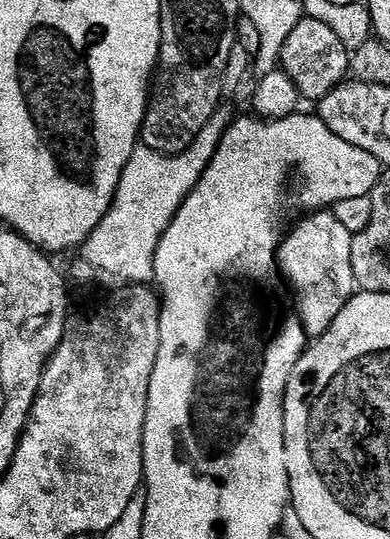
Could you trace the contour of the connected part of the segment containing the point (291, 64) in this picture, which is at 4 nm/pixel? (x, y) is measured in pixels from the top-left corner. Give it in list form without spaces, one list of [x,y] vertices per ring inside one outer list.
[[[303,17],[284,41],[280,69],[292,77],[292,85],[296,85],[303,100],[321,101],[350,75],[350,57],[351,52],[344,41],[340,41],[340,37],[336,37],[336,33],[332,33],[324,21]]]

